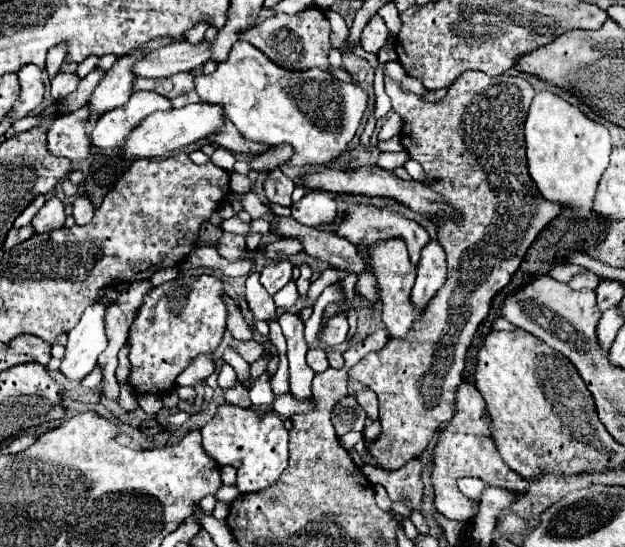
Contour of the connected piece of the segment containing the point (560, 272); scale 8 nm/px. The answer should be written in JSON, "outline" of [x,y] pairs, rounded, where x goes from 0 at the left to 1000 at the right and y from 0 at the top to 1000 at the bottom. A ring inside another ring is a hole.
{"outline":[[[898,481],[898,484],[888,484],[885,495],[878,499],[888,514],[898,514],[898,517],[910,517],[920,503],[926,503],[933,492],[923,488],[923,484],[914,484],[914,481]]]}

